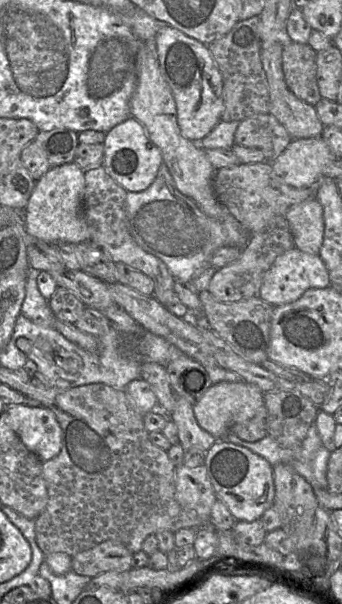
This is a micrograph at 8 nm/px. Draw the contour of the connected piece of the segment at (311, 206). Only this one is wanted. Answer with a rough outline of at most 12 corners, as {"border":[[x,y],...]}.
{"border":[[309,198],[286,212],[295,246],[319,254],[321,203]]}

